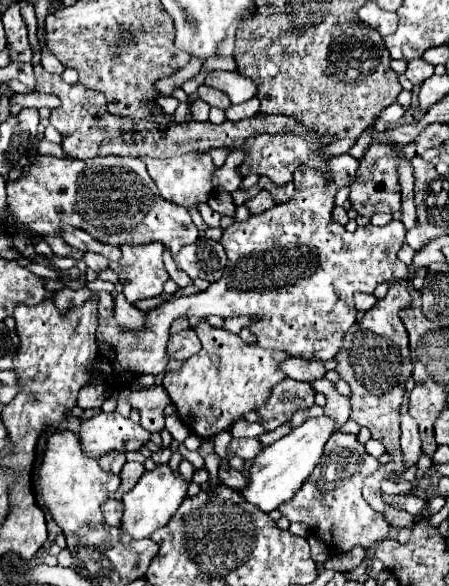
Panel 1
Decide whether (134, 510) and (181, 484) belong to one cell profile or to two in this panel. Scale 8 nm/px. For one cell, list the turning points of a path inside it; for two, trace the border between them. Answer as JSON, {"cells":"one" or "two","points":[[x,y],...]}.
{"cells":"one","points":[[159,505]]}

